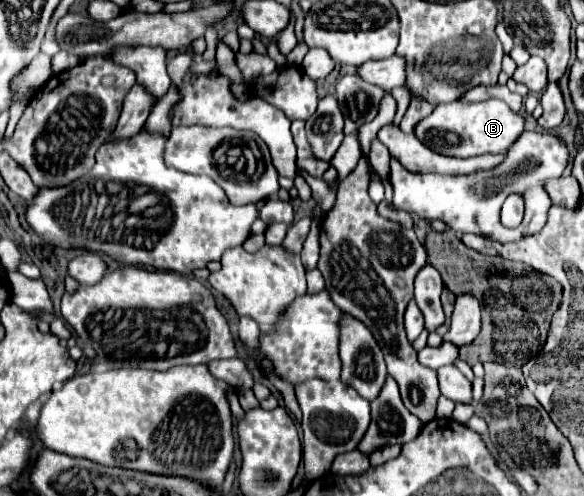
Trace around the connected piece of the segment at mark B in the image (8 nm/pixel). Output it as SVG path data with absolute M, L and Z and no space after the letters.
M490 99L486 103L452 101L434 107L432 115L416 127L416 137L432 151L450 157L474 157L484 153L506 153L524 131L524 117L510 111L506 103Z

